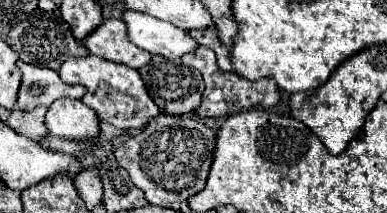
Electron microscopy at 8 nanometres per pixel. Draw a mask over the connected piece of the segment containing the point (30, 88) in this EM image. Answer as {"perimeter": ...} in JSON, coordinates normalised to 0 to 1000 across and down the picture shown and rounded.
{"perimeter":[[[44,291],[59,338],[59,385],[49,423],[44,507],[49,516],[85,516],[96,498],[132,498],[152,460],[214,460],[214,404],[178,404],[152,366],[147,329],[106,319],[90,300]]]}

